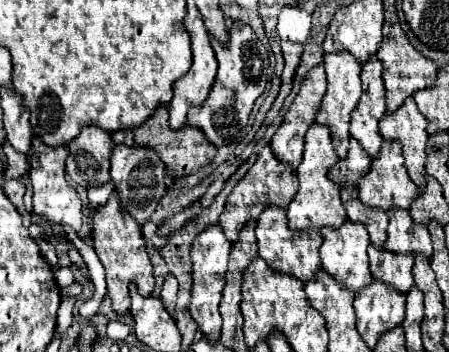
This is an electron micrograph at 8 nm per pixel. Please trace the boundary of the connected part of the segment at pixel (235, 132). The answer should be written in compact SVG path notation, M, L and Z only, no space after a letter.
M237 22L235 30L229 30L229 46L221 46L221 42L217 42L215 38L211 38L211 46L219 60L217 80L203 106L189 108L187 124L199 128L205 134L205 138L219 148L231 144L233 138L239 136L239 132L245 128L255 100L265 92L269 60L267 60L267 48L259 42L253 30L241 22Z

